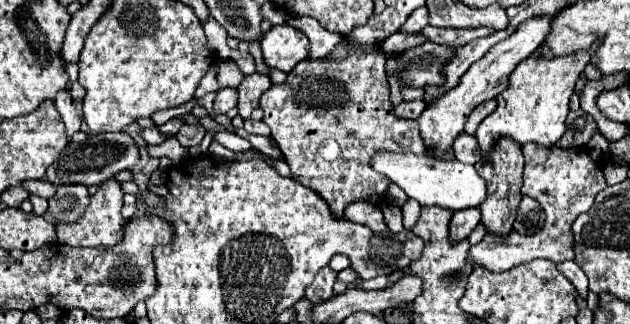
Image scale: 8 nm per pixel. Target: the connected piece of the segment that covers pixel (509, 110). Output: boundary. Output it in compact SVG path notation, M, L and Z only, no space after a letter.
M600 41L592 43L592 47L588 51L576 51L572 55L552 57L552 59L546 59L542 55L542 47L538 47L532 57L524 59L512 73L508 89L504 89L496 97L496 101L498 101L496 111L490 113L478 127L476 139L480 145L482 157L488 157L494 143L504 135L510 135L520 145L530 143L530 141L534 141L538 145L548 145L548 147L554 145L566 131L564 121L570 111L568 101L570 101L570 95L574 93L576 79L580 77L580 73L592 59L592 51L598 45L600 45Z

